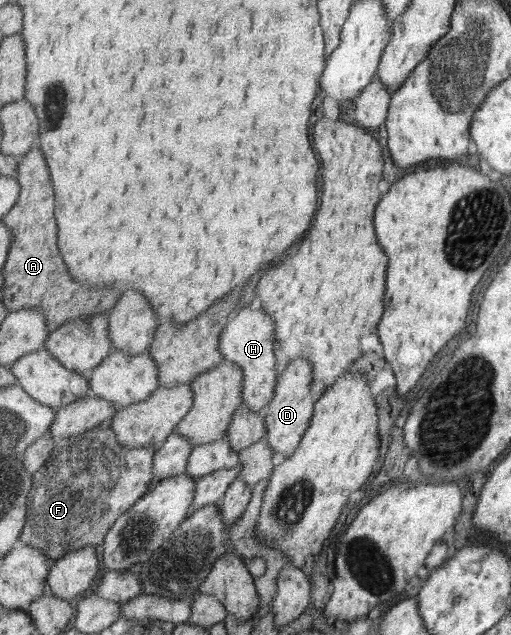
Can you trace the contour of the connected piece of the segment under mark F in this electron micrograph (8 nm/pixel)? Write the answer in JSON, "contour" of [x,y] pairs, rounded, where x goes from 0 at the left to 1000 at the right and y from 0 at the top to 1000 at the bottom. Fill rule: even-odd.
{"contour":[[[213,666],[200,668],[176,680],[159,682],[157,687],[112,696],[88,746],[90,751],[96,750],[94,761],[82,762],[78,776],[65,783],[57,820],[37,858],[70,860],[94,872],[102,885],[160,861],[202,858],[209,839],[229,824],[229,817],[284,783],[303,762],[301,721],[307,709],[301,702],[254,706],[235,699]]]}

